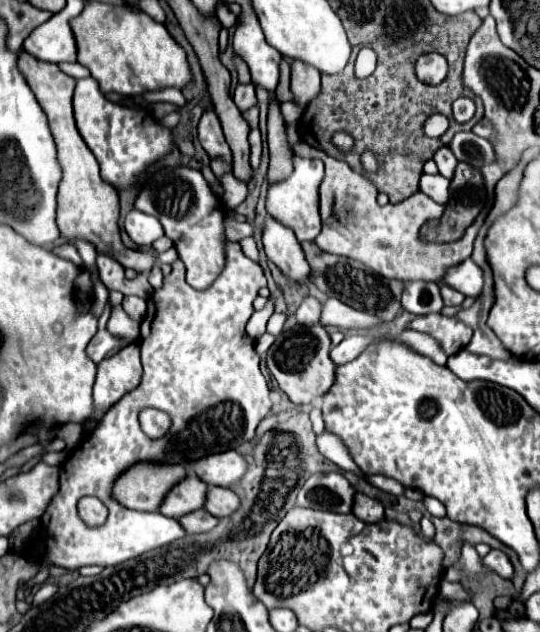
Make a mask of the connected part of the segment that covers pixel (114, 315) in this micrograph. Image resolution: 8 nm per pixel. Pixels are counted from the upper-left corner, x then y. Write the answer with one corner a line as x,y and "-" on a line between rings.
115,307
115,309
111,311
107,329
109,329
109,333
123,337
127,343
131,343
131,341
135,341
135,339
139,337
139,321
133,321
133,319
123,311
123,307

